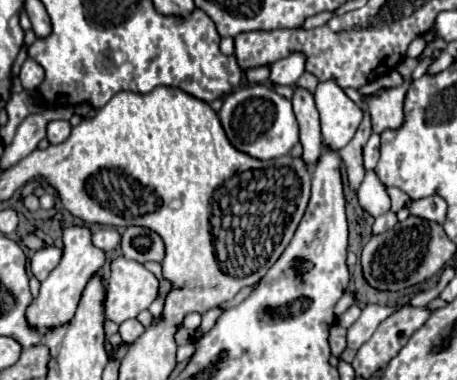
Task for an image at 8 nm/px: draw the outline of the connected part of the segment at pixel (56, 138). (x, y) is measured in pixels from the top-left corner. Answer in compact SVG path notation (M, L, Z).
M52 120L46 126L46 138L52 144L64 142L64 138L68 138L68 134L70 134L70 122L68 120Z

